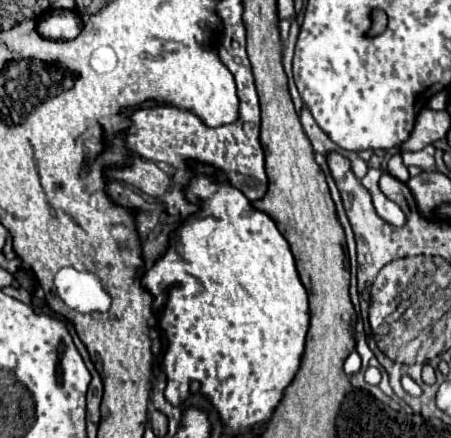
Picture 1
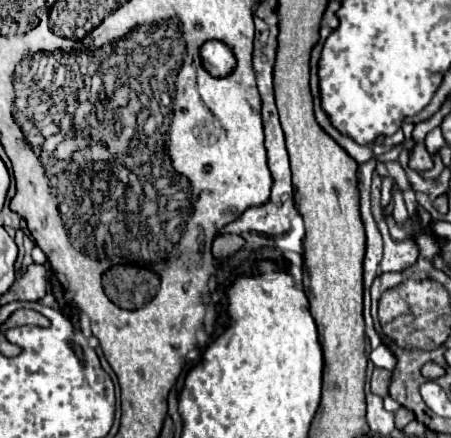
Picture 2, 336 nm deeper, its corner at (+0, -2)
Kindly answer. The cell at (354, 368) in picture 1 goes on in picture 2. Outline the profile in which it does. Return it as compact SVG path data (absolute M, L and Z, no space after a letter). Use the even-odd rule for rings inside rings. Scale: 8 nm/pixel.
M381 344L381 346L377 346L375 350L372 350L369 359L377 368L385 368L385 370L393 370L395 364L397 364L395 354L385 344Z

